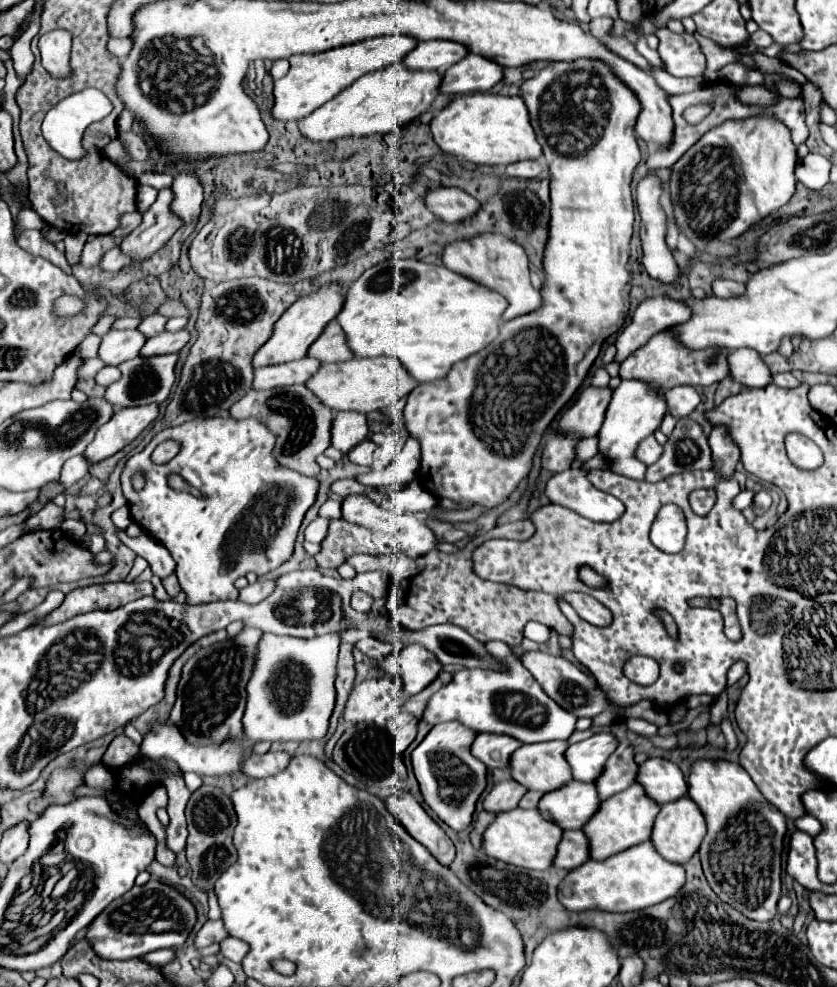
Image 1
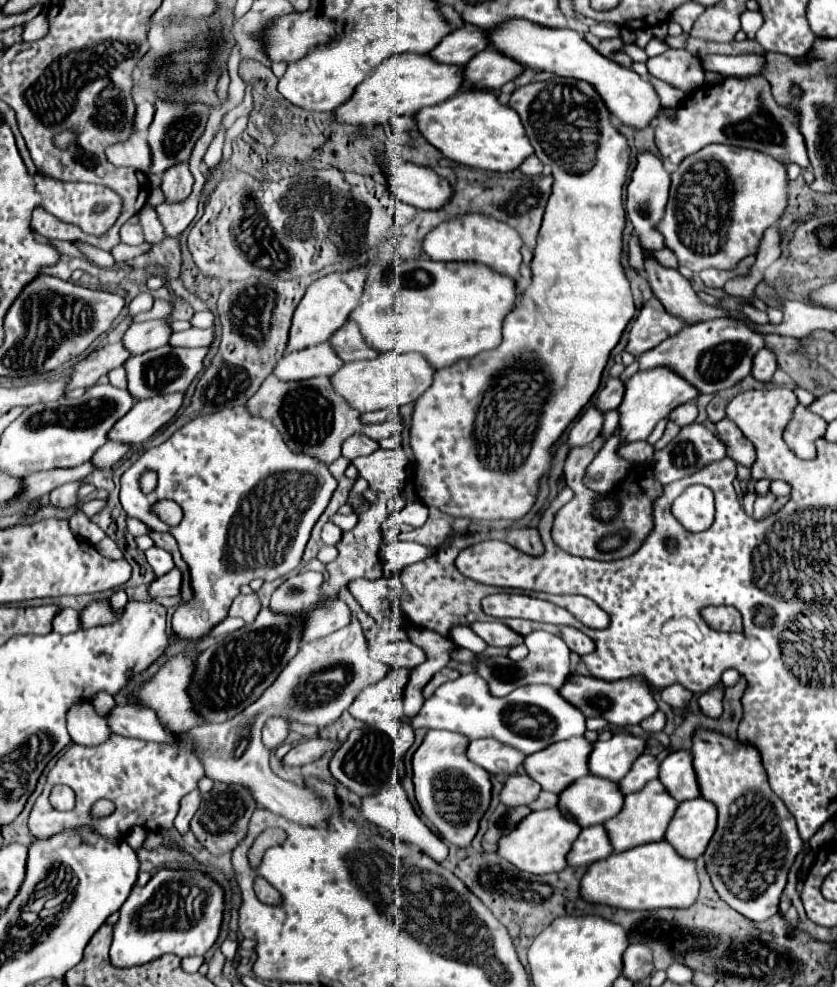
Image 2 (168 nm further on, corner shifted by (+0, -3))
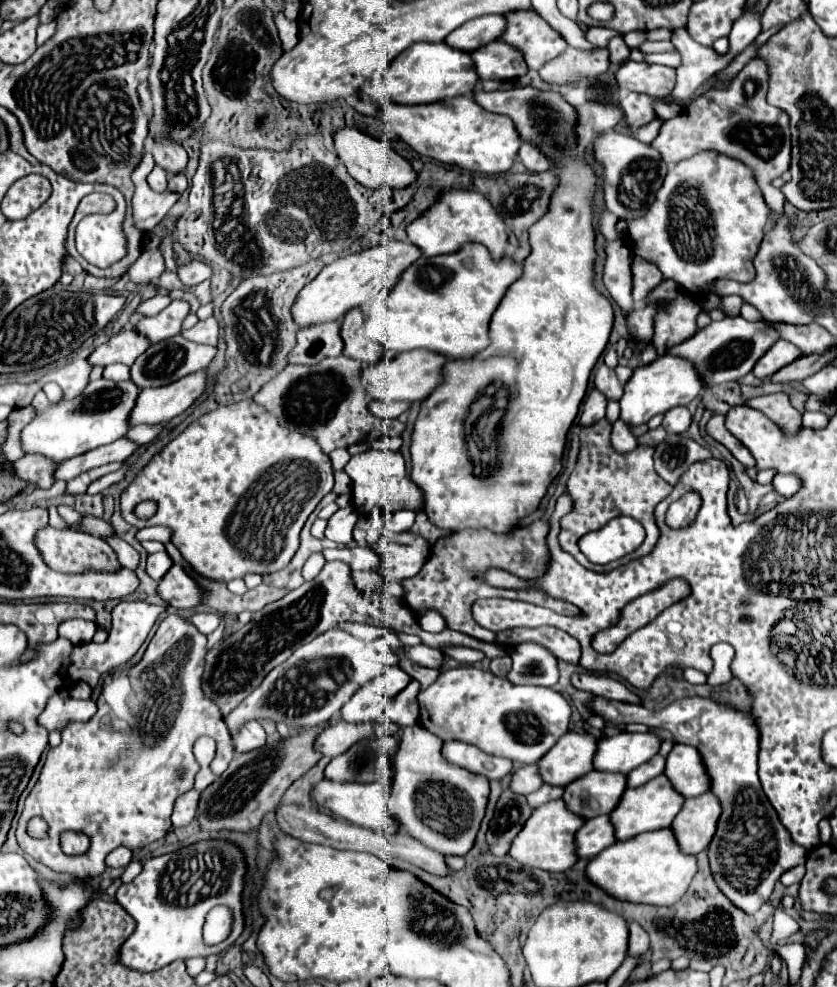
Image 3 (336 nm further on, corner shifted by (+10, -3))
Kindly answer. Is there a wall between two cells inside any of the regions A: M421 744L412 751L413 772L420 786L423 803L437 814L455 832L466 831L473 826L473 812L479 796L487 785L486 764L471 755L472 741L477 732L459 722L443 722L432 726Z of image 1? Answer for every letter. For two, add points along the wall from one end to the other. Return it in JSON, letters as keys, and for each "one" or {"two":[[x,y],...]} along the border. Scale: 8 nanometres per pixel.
{"A":"one"}

